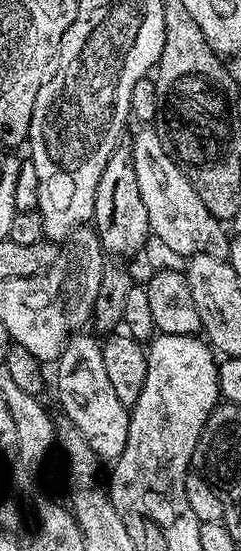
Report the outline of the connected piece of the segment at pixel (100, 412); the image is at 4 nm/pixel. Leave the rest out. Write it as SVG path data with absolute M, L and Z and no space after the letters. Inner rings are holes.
M87 332L75 333L66 343L54 363L56 369L56 398L63 417L68 418L84 436L91 451L102 462L114 462L126 446L129 431L129 409L124 406L114 388L102 360L102 345Z

